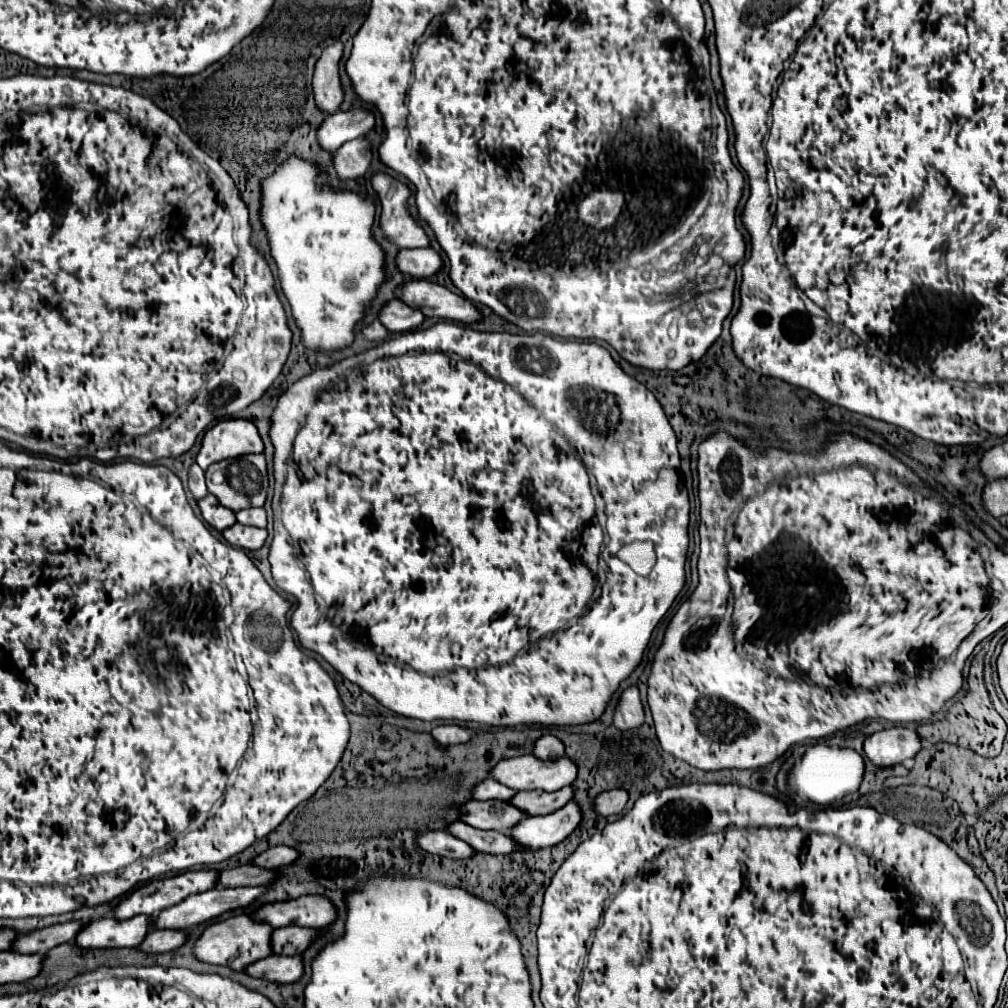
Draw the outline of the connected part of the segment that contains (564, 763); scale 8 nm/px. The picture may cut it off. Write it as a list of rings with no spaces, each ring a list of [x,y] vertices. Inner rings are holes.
[[[524,755],[514,759],[504,759],[492,769],[492,777],[506,787],[516,791],[542,789],[558,791],[574,783],[576,767],[570,759],[538,759],[536,755]]]

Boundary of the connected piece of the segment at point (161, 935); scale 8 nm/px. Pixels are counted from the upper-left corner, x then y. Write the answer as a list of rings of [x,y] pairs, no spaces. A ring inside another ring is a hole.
[[[154,929],[148,933],[140,949],[146,953],[168,953],[182,947],[186,939],[188,933],[182,929]]]

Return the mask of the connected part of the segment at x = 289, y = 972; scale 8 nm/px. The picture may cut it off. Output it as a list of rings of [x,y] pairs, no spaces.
[[[270,955],[246,967],[246,973],[258,979],[268,979],[276,983],[294,983],[304,975],[304,963],[300,955],[294,955],[294,957]]]

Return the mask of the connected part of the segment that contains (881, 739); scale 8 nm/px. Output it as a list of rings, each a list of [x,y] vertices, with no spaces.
[[[890,727],[878,733],[872,733],[864,741],[866,757],[878,767],[892,767],[906,759],[916,757],[922,749],[922,739],[916,729],[908,727]]]

